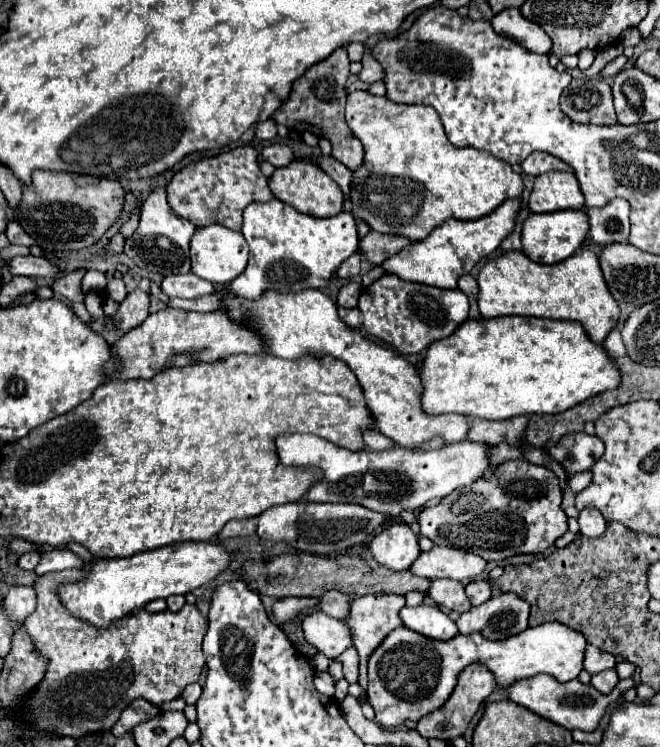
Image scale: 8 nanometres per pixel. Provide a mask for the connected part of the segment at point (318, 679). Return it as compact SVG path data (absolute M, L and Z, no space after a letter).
M323 671L323 673L317 673L317 675L315 675L315 687L317 687L319 693L333 697L335 681L333 681L333 677L331 677L327 671Z

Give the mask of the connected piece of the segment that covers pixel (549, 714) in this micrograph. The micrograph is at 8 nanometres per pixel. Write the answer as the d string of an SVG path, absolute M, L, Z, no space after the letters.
M539 675L539 677L531 677L527 681L519 681L519 685L511 685L511 689L507 689L509 699L531 709L533 713L573 731L573 729L581 729L581 731L595 731L599 727L601 717L605 715L607 707L611 703L615 703L627 689L633 687L633 679L623 679L615 685L615 689L607 695L599 693L597 689L593 689L591 685L583 685L579 679L567 681L567 683L559 683L553 677L547 675Z

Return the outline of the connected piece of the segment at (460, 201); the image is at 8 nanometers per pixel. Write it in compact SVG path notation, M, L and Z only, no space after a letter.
M355 91L347 97L345 119L351 133L363 143L363 165L353 171L349 209L355 219L365 221L371 231L401 235L411 241L425 239L437 225L447 219L477 221L493 213L507 199L517 199L523 193L523 179L505 161L491 157L479 149L459 149L449 143L439 115L429 105L399 105L387 97L375 97L367 91Z

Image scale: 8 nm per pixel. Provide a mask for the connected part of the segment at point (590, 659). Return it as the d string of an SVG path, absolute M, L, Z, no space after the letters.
M593 645L585 647L585 657L583 657L583 669L593 673L605 671L605 669L613 669L615 667L615 657L611 653L605 653Z

